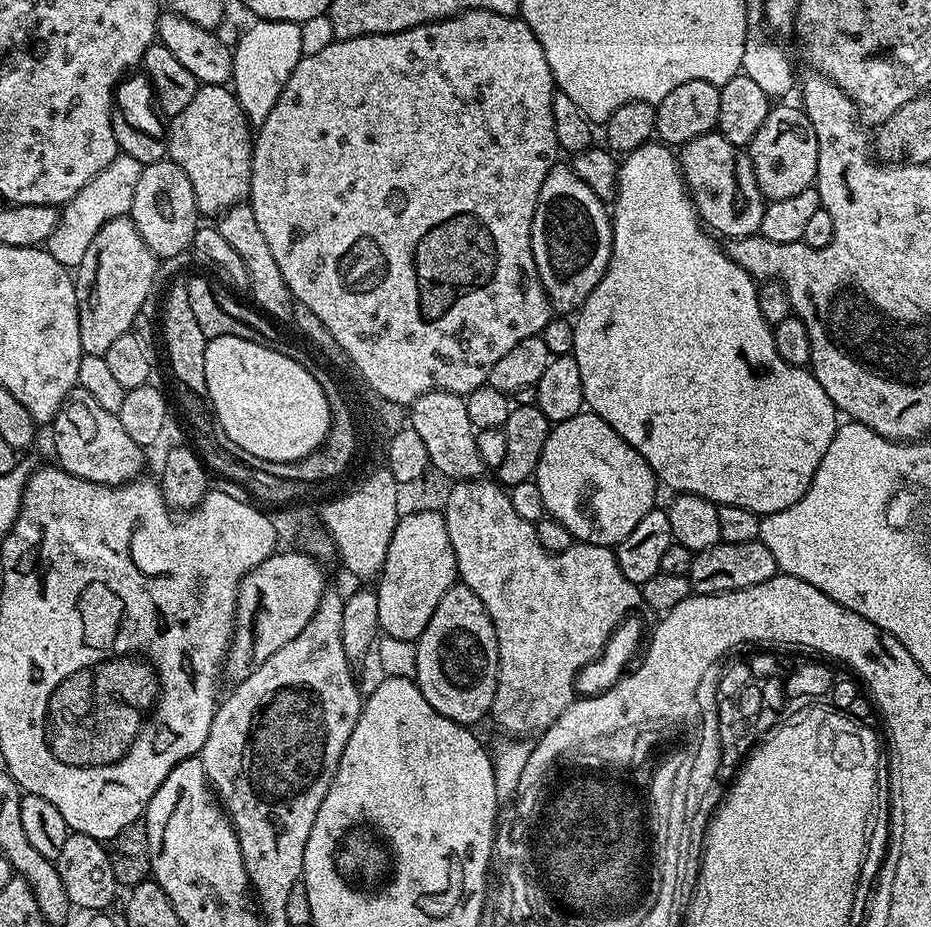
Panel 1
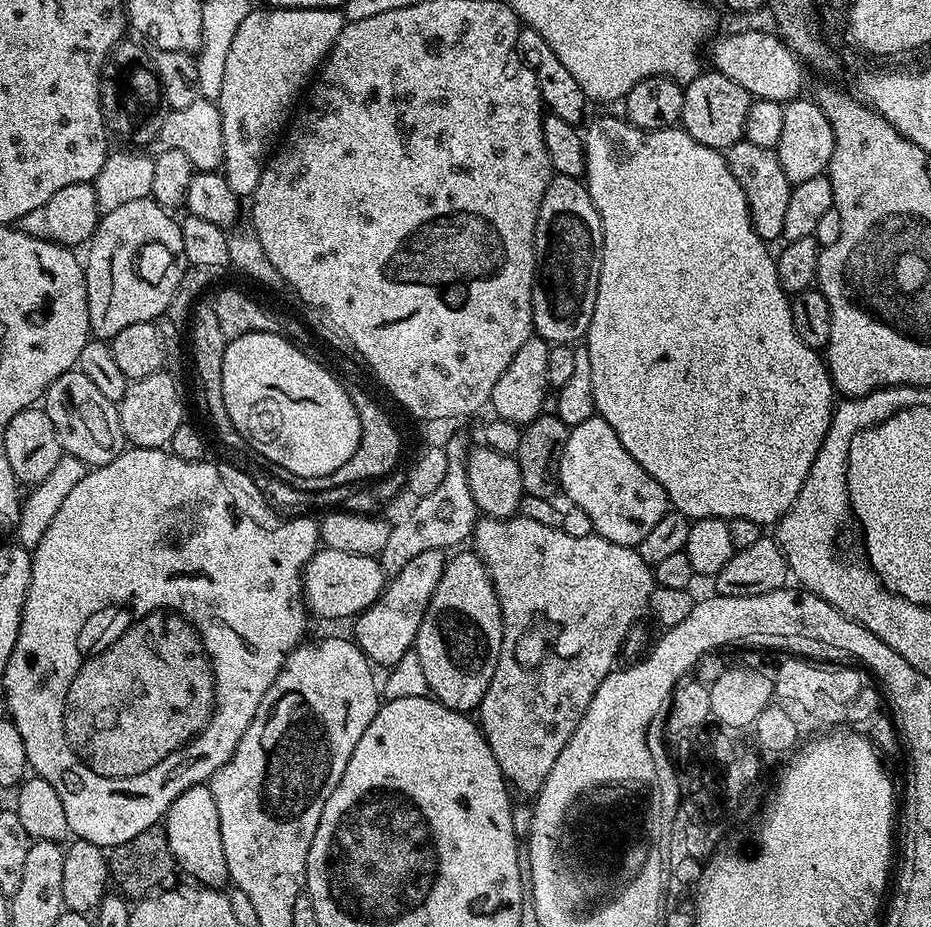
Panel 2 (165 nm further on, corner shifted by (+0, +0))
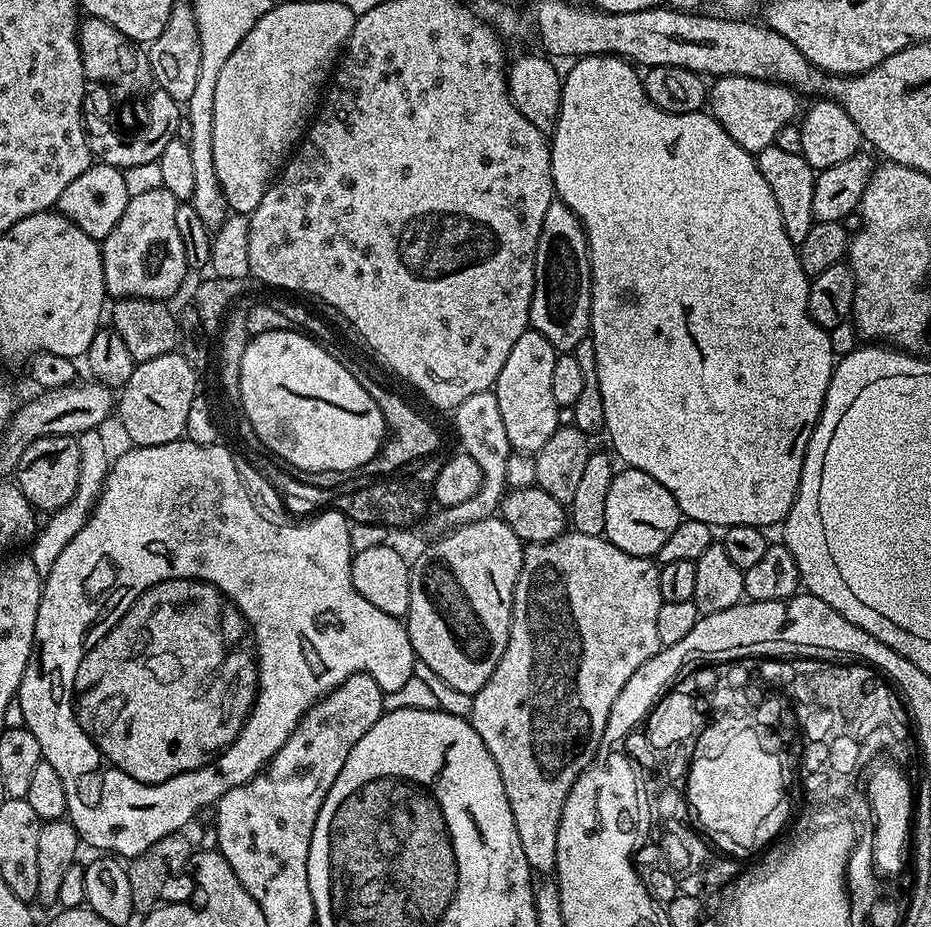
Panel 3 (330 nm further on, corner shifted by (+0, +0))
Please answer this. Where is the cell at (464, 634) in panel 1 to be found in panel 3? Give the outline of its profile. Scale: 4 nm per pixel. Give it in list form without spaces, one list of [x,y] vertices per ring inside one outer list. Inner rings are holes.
[[[499,515],[453,527],[449,532],[449,536],[434,541],[416,561],[411,561],[406,627],[417,661],[425,664],[446,687],[471,698],[486,686],[508,645],[512,603],[526,545]]]

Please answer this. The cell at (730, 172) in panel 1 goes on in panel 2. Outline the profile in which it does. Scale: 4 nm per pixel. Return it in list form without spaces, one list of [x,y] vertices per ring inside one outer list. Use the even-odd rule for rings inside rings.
[[[741,142],[727,149],[726,159],[748,199],[748,213],[752,216],[754,230],[765,242],[779,241],[784,234],[786,206],[790,203],[793,184],[786,178],[775,151]]]

